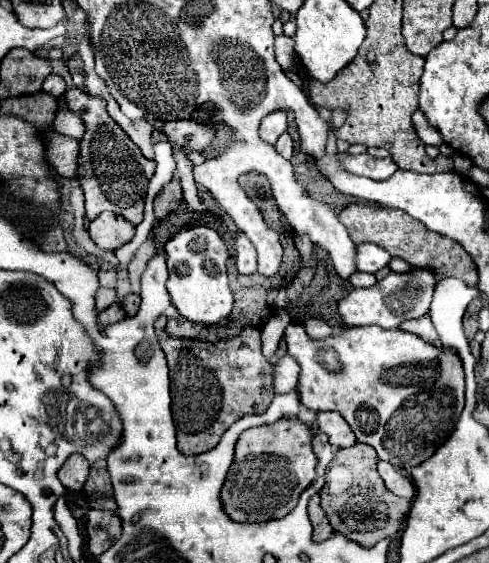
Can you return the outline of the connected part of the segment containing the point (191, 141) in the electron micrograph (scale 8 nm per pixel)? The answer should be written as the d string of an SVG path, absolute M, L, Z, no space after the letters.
M187 119L163 123L163 133L167 135L167 139L171 143L187 145L195 151L203 151L215 137L215 129L211 125L197 123L197 121L187 121Z

